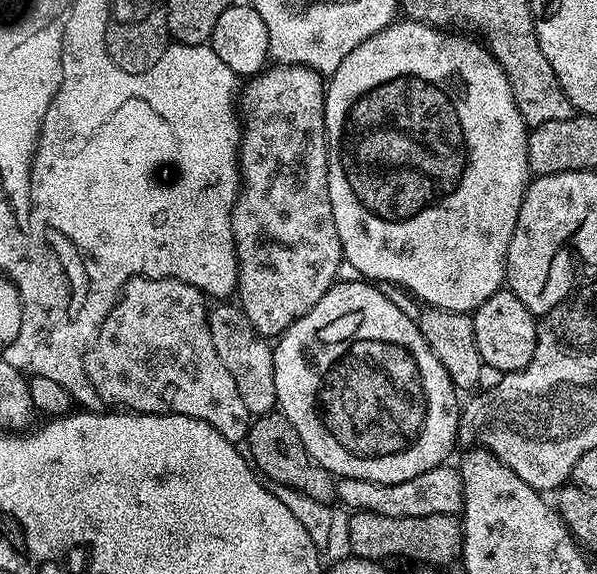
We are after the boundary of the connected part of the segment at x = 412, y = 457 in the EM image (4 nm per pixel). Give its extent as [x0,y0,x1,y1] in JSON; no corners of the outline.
[274,280,460,484]

